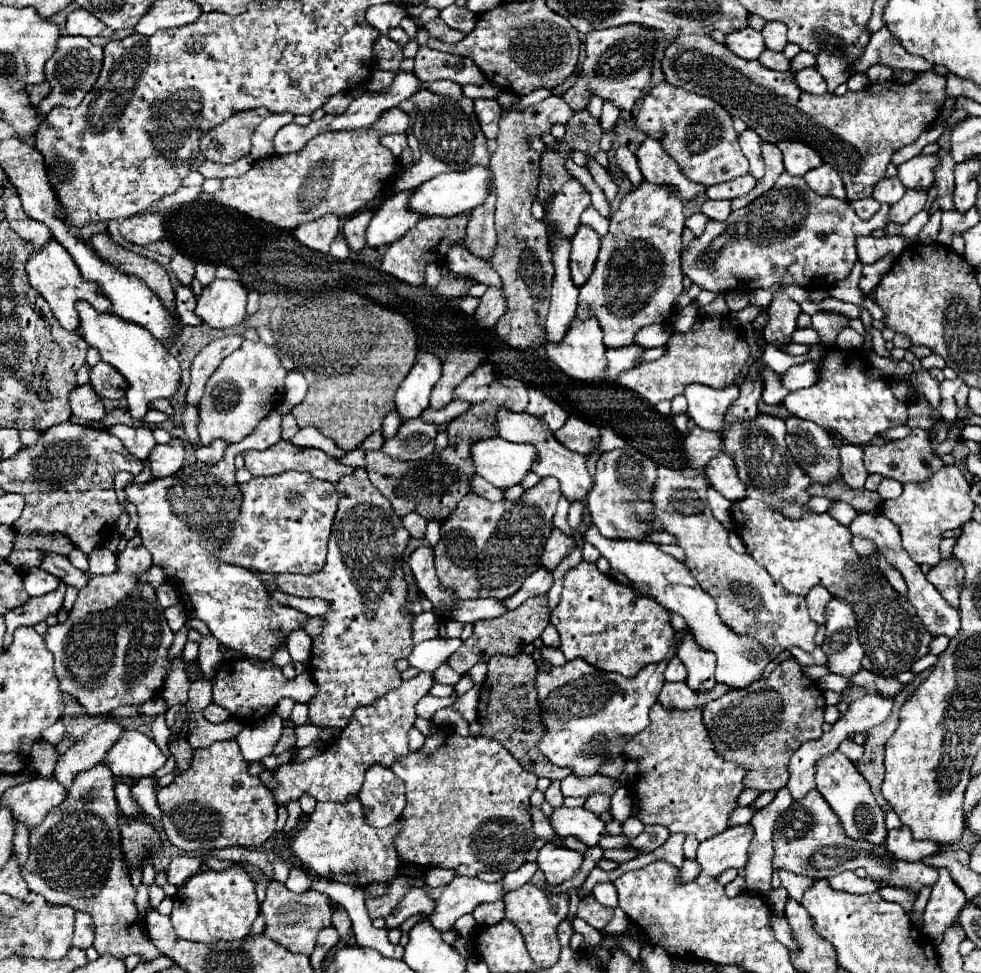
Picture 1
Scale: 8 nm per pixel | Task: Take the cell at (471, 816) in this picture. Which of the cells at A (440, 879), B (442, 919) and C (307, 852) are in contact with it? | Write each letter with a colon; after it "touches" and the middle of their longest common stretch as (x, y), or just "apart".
A: touches (445, 868)
B: touches (466, 875)
C: touches (396, 838)

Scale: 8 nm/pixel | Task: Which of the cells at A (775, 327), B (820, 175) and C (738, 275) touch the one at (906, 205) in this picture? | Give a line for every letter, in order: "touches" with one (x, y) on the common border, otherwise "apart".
A: apart
B: apart
C: touches (887, 213)

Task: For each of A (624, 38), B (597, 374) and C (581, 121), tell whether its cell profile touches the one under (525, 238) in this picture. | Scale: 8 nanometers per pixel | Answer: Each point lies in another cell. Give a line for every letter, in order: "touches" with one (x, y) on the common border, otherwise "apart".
A: touches (567, 103)
B: touches (541, 342)
C: touches (570, 118)

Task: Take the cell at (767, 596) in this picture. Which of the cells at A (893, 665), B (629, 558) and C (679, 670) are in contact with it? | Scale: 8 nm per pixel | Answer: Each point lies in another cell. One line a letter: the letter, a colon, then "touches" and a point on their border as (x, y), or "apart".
A: touches (773, 577)
B: touches (720, 616)
C: apart

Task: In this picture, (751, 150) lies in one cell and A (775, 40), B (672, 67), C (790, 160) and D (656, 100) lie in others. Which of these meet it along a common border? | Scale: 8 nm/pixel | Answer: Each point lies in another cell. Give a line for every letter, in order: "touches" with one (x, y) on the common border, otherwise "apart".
A: apart
B: touches (755, 132)
C: apart
D: touches (743, 153)

